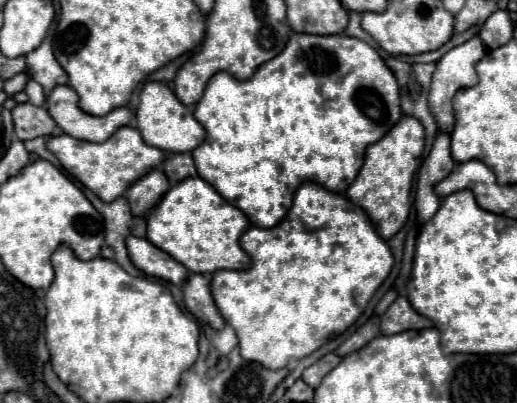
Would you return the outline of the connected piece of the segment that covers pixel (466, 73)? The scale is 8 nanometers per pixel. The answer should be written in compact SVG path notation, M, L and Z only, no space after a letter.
M474 35L472 39L468 39L464 45L458 45L454 49L450 49L438 63L436 63L436 71L432 77L432 87L430 87L430 109L432 115L436 117L440 129L448 129L448 133L452 131L452 121L454 121L454 113L452 113L452 97L458 89L462 87L472 87L476 85L476 63L480 61L480 57L484 57L486 47L480 41L478 35Z

